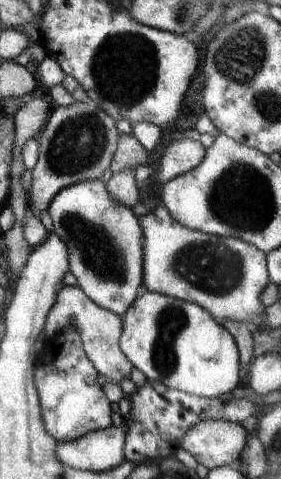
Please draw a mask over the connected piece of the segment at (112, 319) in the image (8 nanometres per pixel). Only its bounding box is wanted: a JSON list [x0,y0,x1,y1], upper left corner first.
[44,286,133,384]

